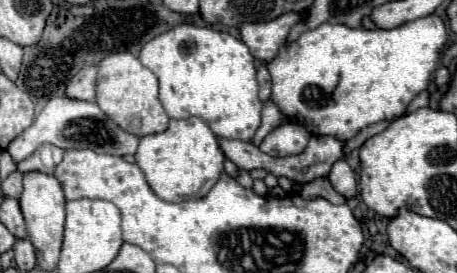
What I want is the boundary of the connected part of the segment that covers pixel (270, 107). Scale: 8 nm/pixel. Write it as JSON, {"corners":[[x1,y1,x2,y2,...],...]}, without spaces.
{"corners":[[269,99,263,105,263,115,261,115,261,127,259,127,259,131,255,133,255,137,253,137,253,143,255,145,261,145,261,141,275,129,275,127,279,127,281,123,285,123,287,119,285,119,285,115,277,109,277,105]]}

